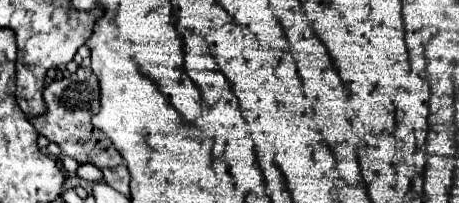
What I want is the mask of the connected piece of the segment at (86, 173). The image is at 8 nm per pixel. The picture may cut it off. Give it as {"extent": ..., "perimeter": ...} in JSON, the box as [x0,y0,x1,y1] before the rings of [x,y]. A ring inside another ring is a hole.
{"extent":[78,165,102,183],"perimeter":[[[82,165],[82,167],[78,169],[78,177],[94,183],[94,181],[100,181],[100,179],[102,179],[102,171],[100,171],[98,167],[94,167],[94,165]]]}

